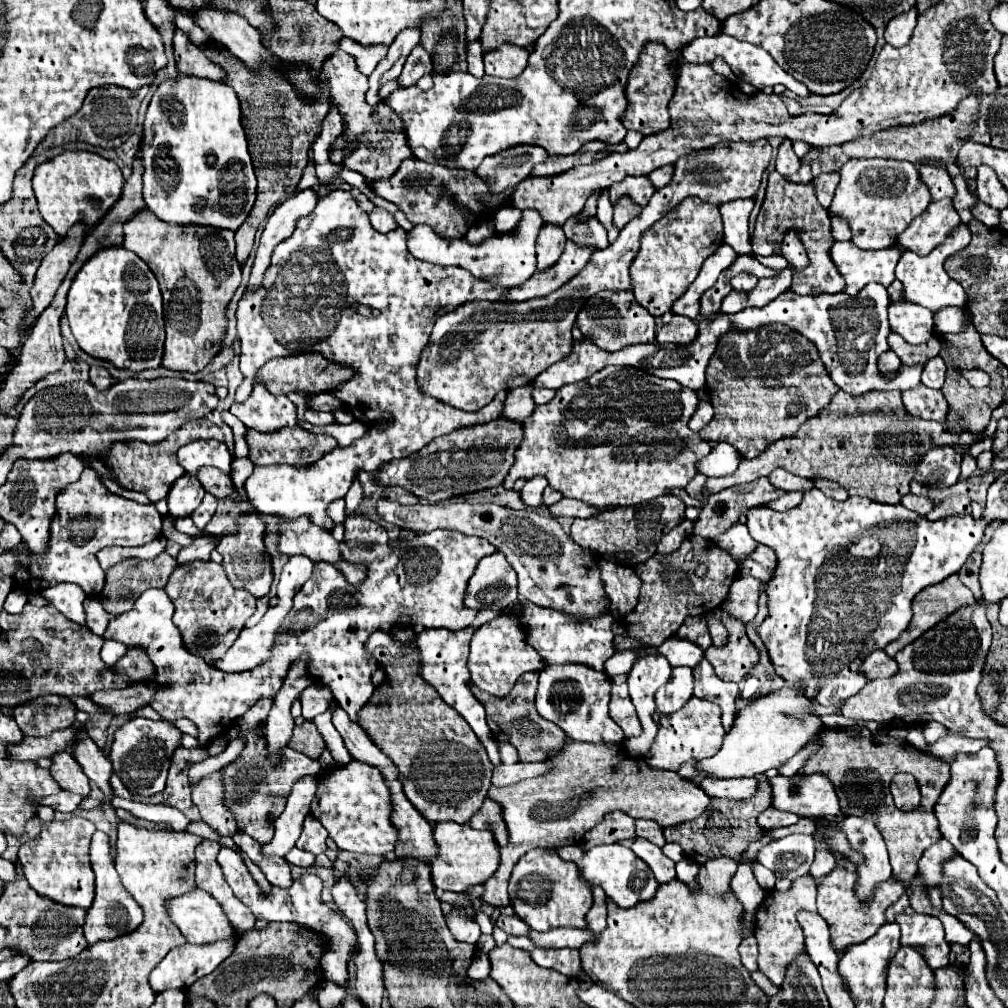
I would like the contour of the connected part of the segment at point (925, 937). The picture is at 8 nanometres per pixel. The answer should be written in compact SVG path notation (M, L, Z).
M899 914L895 920L901 928L901 946L923 948L921 956L931 970L945 968L949 964L949 944L945 940L943 924L925 914Z

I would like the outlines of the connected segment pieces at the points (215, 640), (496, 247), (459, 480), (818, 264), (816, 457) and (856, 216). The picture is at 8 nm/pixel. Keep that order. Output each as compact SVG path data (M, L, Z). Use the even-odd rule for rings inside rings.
M211 560L177 566L165 590L175 604L173 622L181 630L187 650L203 656L205 660L217 660L231 648L245 620L255 612L257 602L247 590L231 586L223 566Z
M523 210L523 220L515 232L495 234L493 238L485 240L481 246L471 246L465 238L447 240L447 238L437 236L429 226L415 226L407 234L409 236L407 246L409 246L409 252L423 262L431 262L431 264L439 264L439 266L459 266L459 268L471 272L479 280L487 280L487 282L493 282L499 286L513 288L513 286L523 284L537 270L535 240L539 236L541 226L543 226L543 222L541 222L541 216L537 210Z
M503 418L491 420L487 424L469 426L435 438L433 442L423 446L423 450L407 458L387 462L377 470L373 480L379 486L403 486L415 496L429 502L443 502L455 496L497 488L513 466L513 452L517 450L521 438L523 426Z
M771 172L765 202L761 206L761 212L757 216L754 231L751 234L752 253L757 256L780 254L783 234L787 232L787 228L795 228L799 230L799 234L803 234L805 250L809 252L809 268L795 274L793 290L795 292L831 292L831 294L843 292L843 278L839 270L835 270L835 264L831 262L831 256L829 256L829 250L835 242L829 228L829 214L823 206L819 206L819 200L815 198L815 190L811 182L795 184L785 180L779 172Z
M839 390L831 398L829 406L823 408L815 418L809 418L791 438L773 442L761 456L753 460L743 458L739 468L729 476L709 478L703 486L703 494L709 496L711 492L715 494L731 486L747 484L761 476L769 476L775 468L785 468L787 472L801 478L833 480L841 484L849 494L865 496L879 504L897 504L899 498L909 492L909 482L915 476L915 466L919 466L919 458L923 458L927 450L945 444L975 444L997 430L997 421L994 419L979 434L953 434L949 432L945 422L921 422L921 434L913 434L913 428L909 430L909 424L917 422L907 416L901 404L901 392L897 390L879 390L863 396L851 396Z
M891 158L847 160L839 174L841 182L831 204L831 214L849 222L853 244L863 250L893 246L897 234L901 234L931 202L931 194L919 178L919 168L911 162Z

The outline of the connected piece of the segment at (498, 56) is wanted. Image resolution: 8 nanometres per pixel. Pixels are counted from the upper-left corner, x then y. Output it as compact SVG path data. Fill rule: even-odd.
M505 44L499 46L495 52L485 54L485 72L489 76L501 76L501 78L515 78L519 76L527 66L529 52L525 48Z

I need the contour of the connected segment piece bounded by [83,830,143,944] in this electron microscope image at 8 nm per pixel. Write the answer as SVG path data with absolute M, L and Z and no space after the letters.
M97 830L93 834L93 840L91 840L91 866L93 866L95 876L97 876L97 880L95 880L97 890L95 890L95 902L87 910L87 920L83 926L87 942L95 944L99 940L113 940L117 936L123 936L123 934L137 930L139 924L143 922L143 910L135 902L135 898L127 890L123 890L123 884L119 882L119 874L115 870L115 858L111 854L109 836L101 830Z

